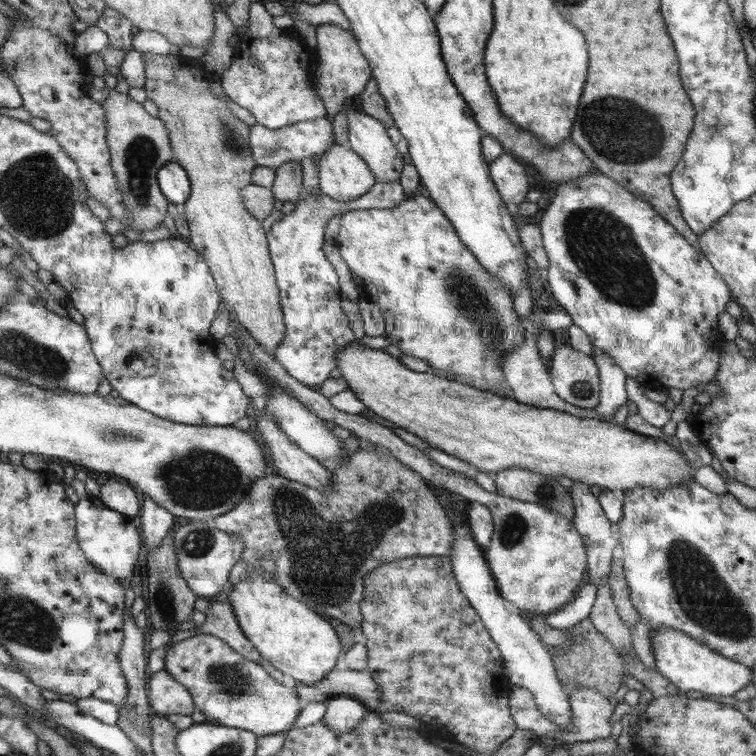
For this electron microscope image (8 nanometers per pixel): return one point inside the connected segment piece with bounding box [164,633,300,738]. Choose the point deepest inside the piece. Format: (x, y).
(231, 690)

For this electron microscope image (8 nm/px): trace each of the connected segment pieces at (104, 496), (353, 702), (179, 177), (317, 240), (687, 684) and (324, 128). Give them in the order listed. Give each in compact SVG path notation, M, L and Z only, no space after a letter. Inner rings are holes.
M108 480L100 487L98 499L126 516L134 517L140 514L140 493L124 480Z
M337 695L326 704L322 721L337 733L352 731L369 711L364 704L348 695Z
M176 161L166 163L157 172L160 191L169 202L182 207L190 196L190 179L185 168Z
M400 181L377 182L360 199L333 200L321 191L310 194L306 188L299 195L300 200L295 204L296 208L290 214L284 214L282 219L275 221L270 228L270 250L274 252L274 268L278 268L278 288L282 288L282 308L286 308L285 340L274 350L274 357L290 373L294 379L304 385L314 388L320 382L326 382L330 372L339 365L339 354L342 347L354 344L356 336L346 326L346 316L340 308L340 286L338 286L338 274L334 272L332 264L326 260L322 246L324 246L324 228L332 216L342 212L354 210L388 209L398 207L405 199L406 194Z
M676 628L651 630L652 647L656 670L670 680L681 693L694 695L732 696L753 684L753 669L741 661L722 656L701 641L694 640L688 633Z
M326 116L320 120L308 120L279 130L269 130L260 124L251 128L249 143L252 145L253 156L258 160L258 166L275 169L288 161L301 161L304 157L324 154L336 143L333 135L333 125Z

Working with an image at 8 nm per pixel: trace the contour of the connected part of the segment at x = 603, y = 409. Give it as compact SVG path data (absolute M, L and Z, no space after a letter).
M594 346L594 360L597 367L601 368L601 402L596 406L596 413L602 416L604 421L612 421L616 410L628 402L626 390L627 374L600 348Z

